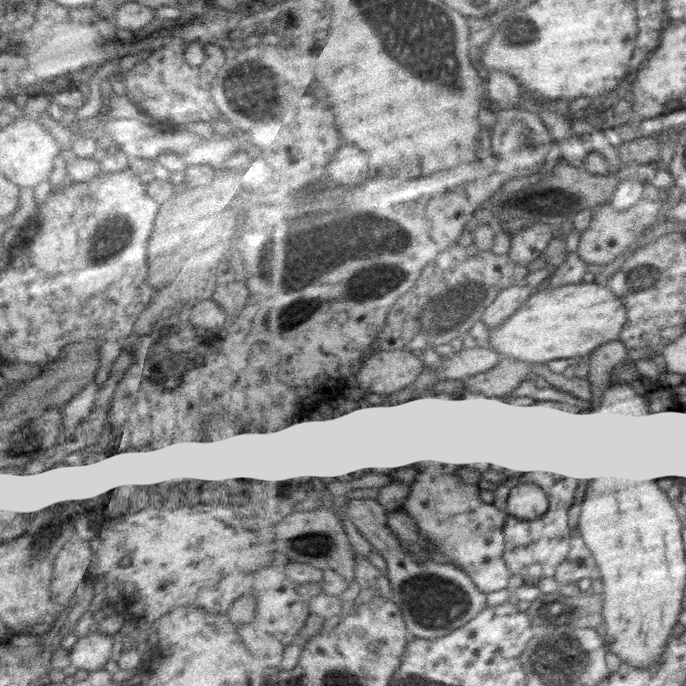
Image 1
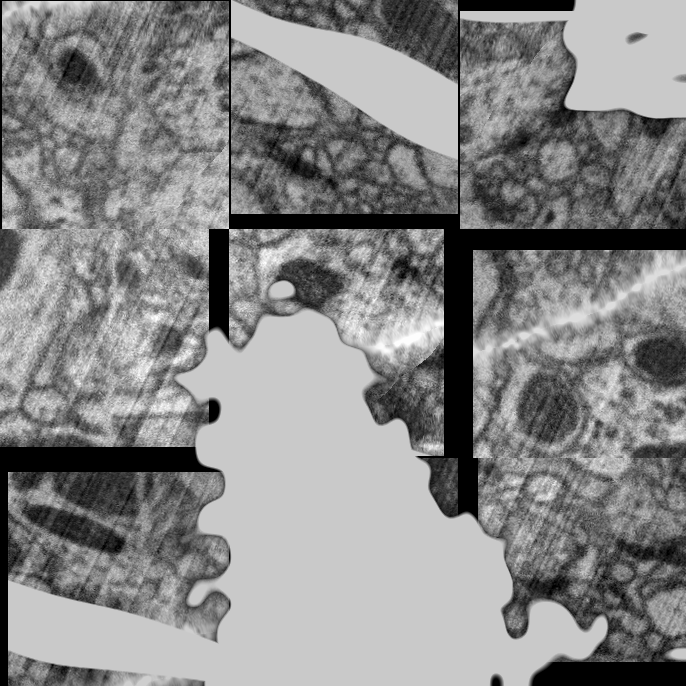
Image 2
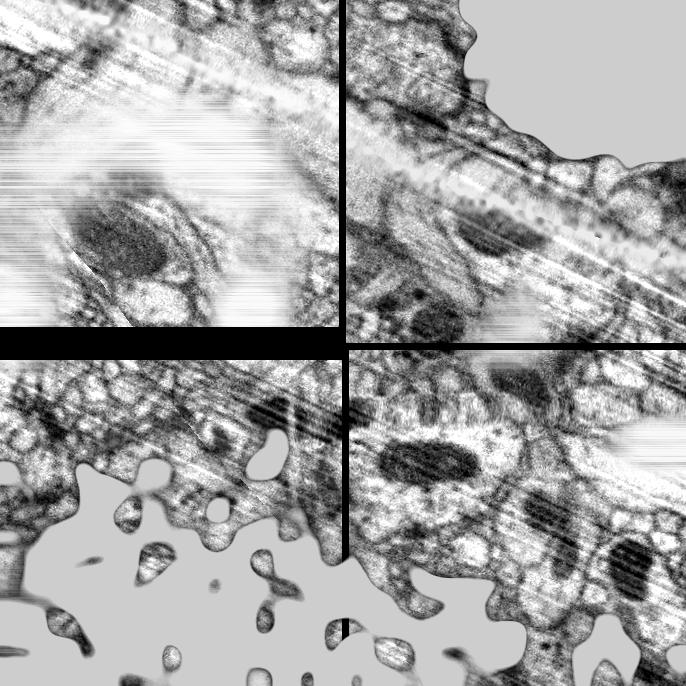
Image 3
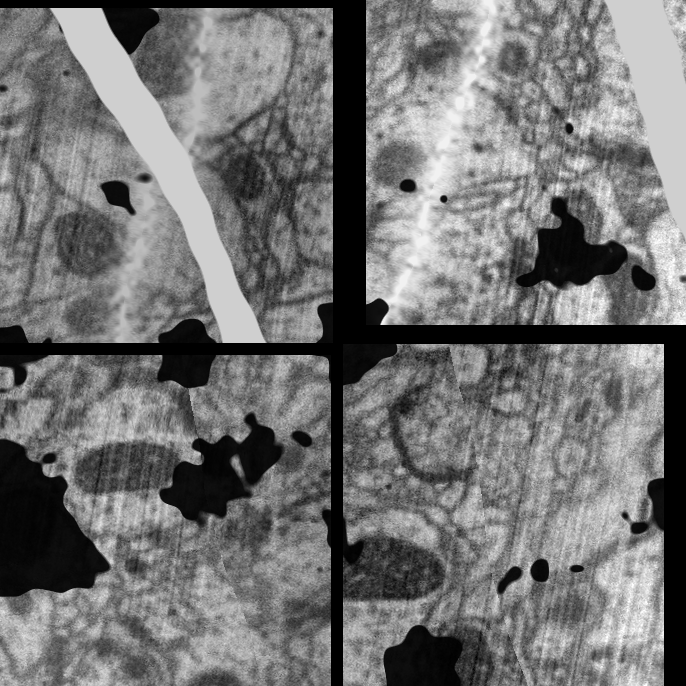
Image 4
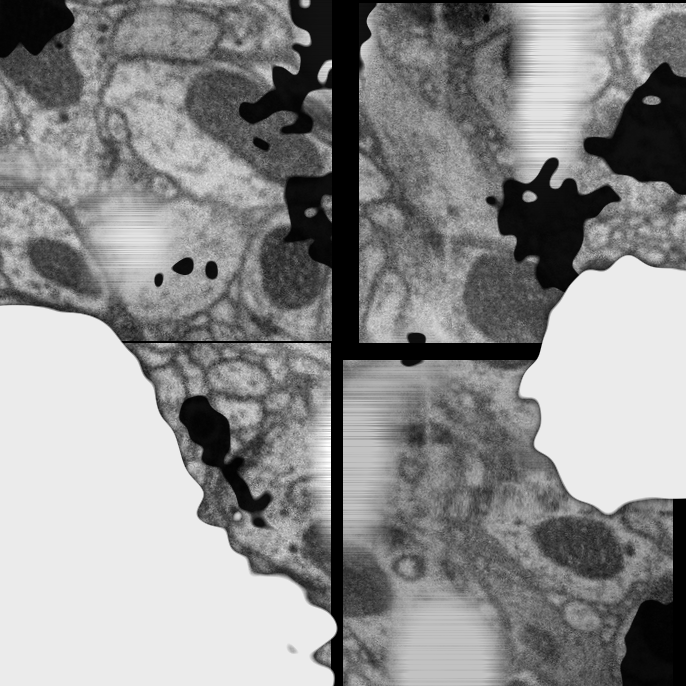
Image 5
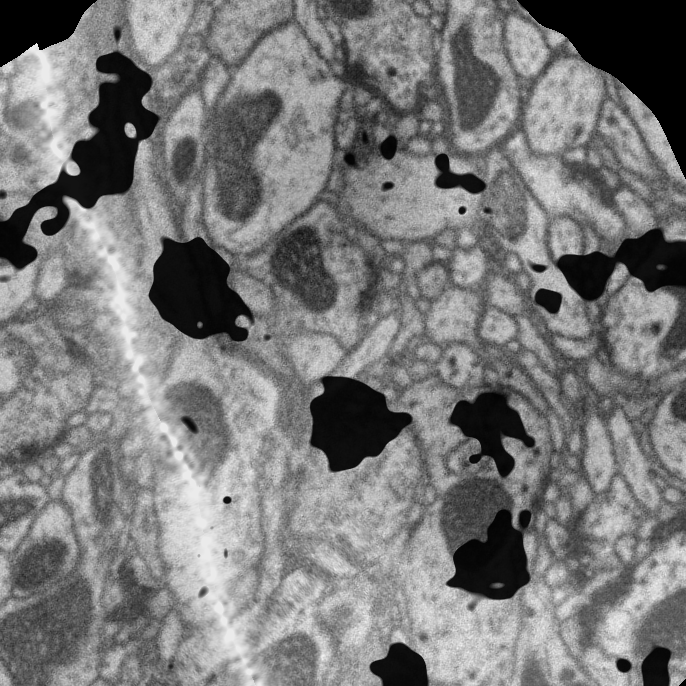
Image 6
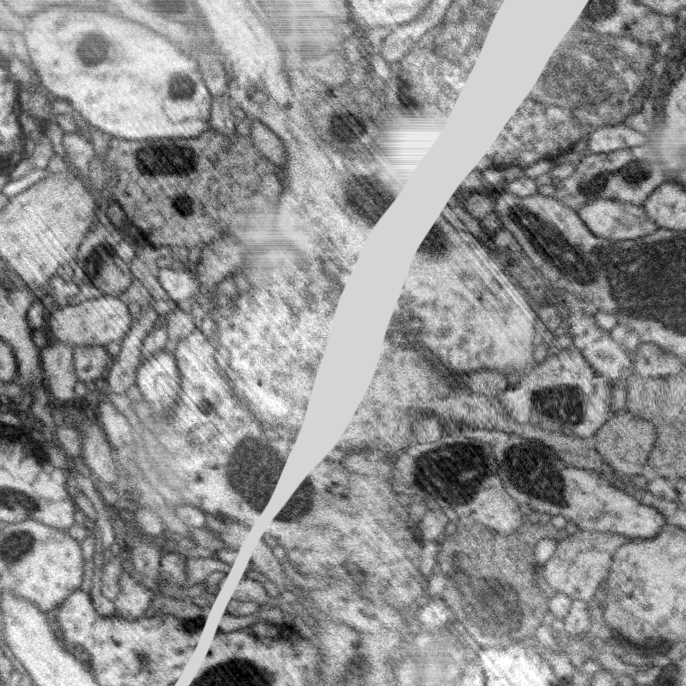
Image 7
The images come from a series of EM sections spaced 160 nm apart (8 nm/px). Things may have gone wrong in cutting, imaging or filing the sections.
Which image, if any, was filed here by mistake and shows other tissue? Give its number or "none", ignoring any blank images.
none

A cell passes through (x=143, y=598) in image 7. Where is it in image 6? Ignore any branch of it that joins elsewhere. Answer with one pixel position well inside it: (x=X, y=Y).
(x=636, y=468)

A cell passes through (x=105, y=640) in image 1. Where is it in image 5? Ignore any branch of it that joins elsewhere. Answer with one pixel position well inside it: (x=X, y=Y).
(x=581, y=616)

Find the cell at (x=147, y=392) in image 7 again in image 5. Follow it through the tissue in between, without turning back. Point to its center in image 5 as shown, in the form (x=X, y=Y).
(x=245, y=418)

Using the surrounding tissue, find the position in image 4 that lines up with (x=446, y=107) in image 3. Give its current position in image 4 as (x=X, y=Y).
(x=429, y=460)

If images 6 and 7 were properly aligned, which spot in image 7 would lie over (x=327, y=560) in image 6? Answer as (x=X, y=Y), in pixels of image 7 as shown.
(x=426, y=421)

